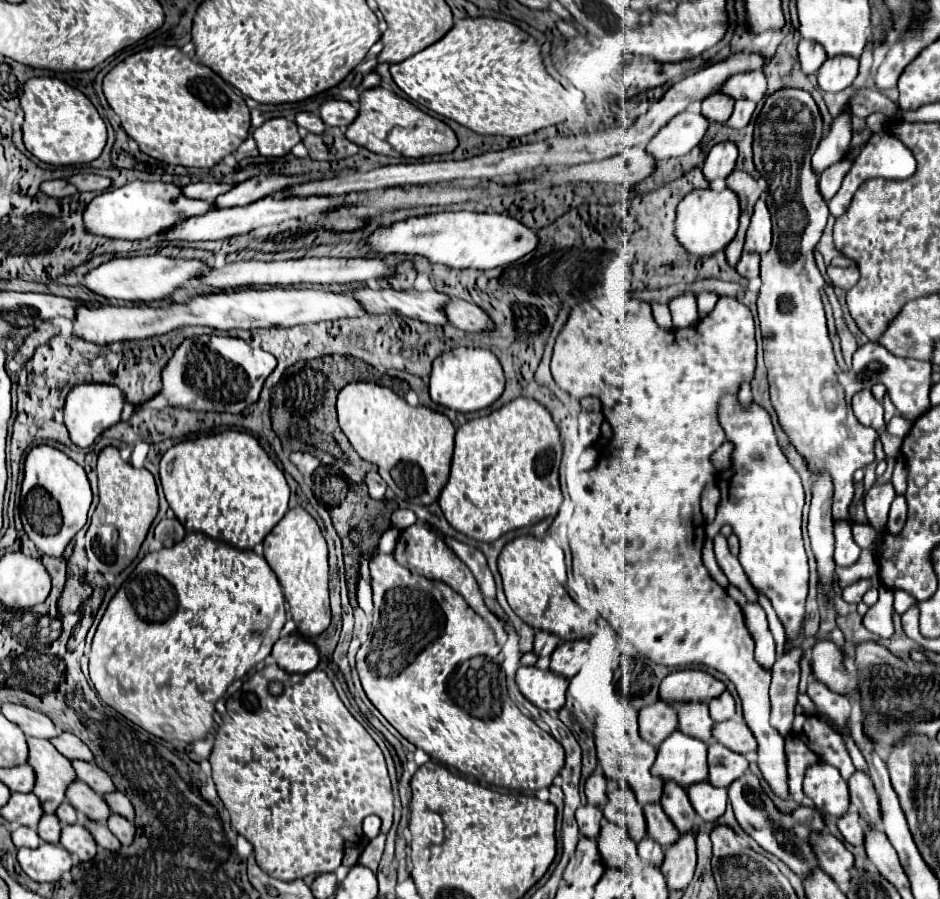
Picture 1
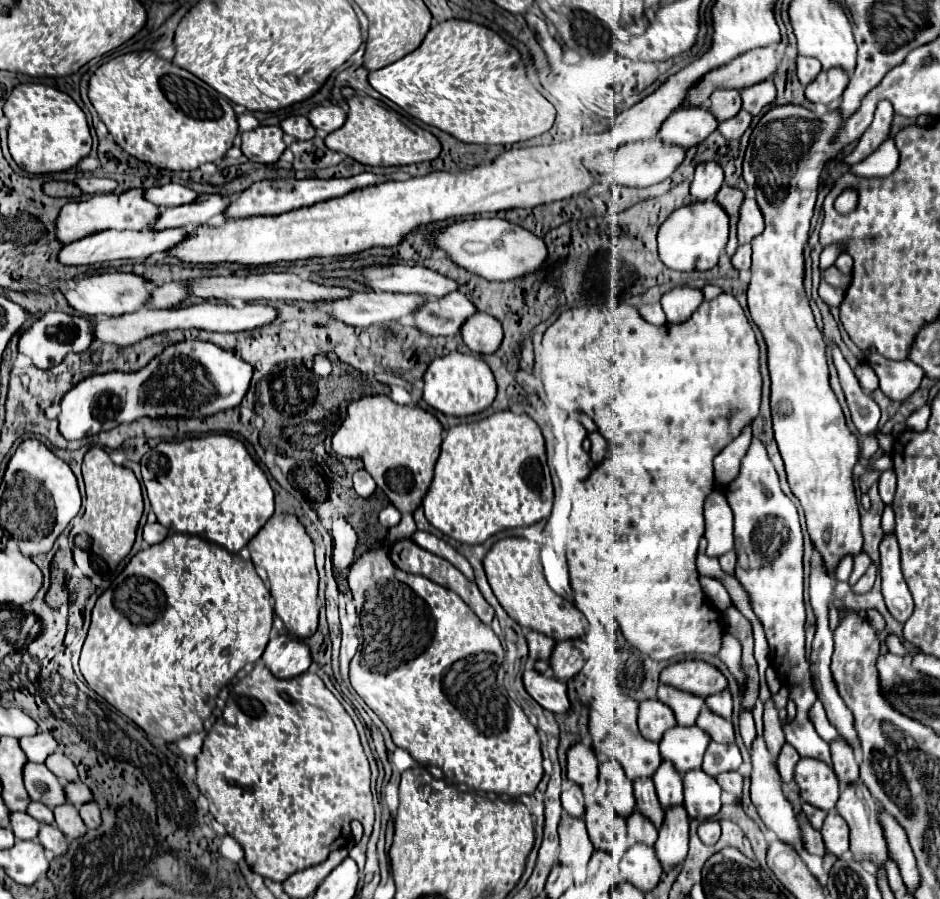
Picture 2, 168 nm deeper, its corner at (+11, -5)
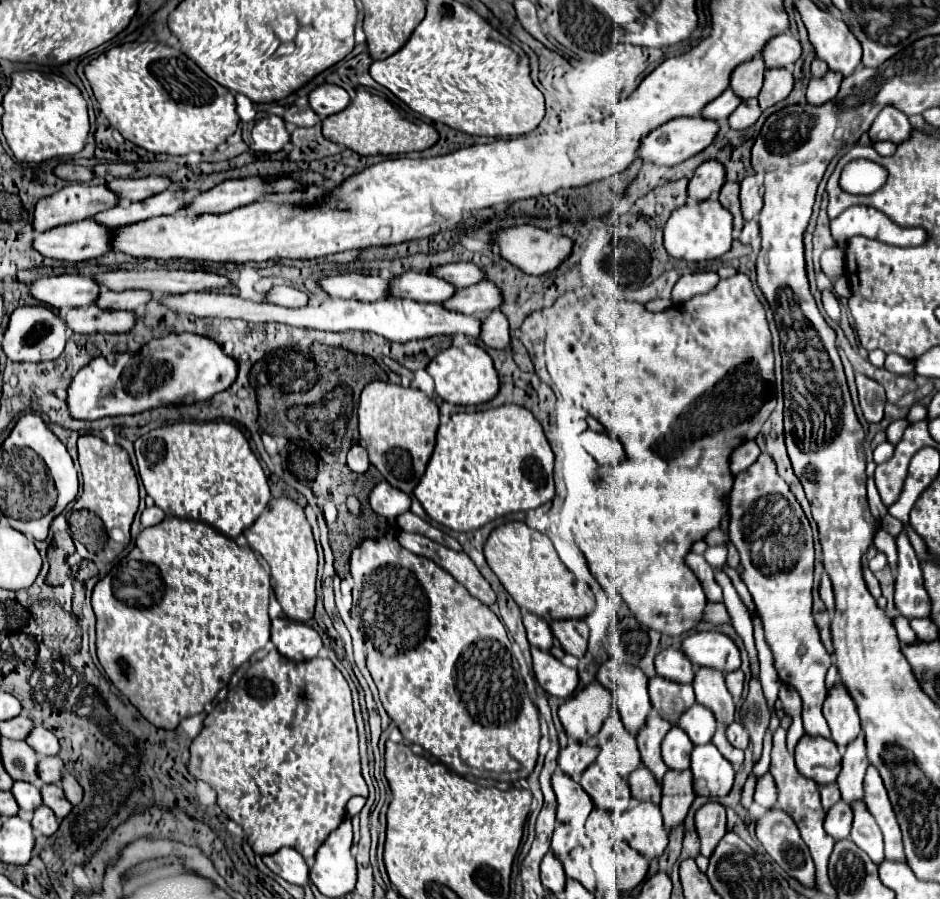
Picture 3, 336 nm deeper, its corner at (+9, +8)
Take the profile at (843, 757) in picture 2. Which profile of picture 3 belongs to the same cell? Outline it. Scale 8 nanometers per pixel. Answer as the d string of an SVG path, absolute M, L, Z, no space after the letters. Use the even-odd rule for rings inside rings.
M835 683L835 687L829 689L827 699L823 703L823 715L831 727L831 739L835 739L841 751L861 731L855 701L851 699L843 683Z

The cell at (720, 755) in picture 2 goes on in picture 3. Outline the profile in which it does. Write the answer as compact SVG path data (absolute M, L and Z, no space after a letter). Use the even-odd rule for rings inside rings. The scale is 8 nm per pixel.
M733 721L729 727L727 727L727 739L731 741L731 745L739 747L739 749L747 749L749 745L749 733L745 731L745 727L737 721Z

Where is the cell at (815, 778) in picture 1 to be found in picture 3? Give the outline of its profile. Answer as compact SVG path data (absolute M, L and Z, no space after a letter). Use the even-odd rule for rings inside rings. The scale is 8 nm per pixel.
M803 735L795 747L795 763L801 775L819 785L833 783L841 771L841 753L833 739Z

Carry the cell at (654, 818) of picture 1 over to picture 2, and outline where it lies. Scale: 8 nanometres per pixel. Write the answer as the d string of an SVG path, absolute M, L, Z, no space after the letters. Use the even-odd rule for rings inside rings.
M639 780L637 784L633 784L633 792L635 792L635 800L637 800L637 812L641 812L645 818L649 818L653 822L653 826L659 830L663 824L665 812L657 804L653 780Z

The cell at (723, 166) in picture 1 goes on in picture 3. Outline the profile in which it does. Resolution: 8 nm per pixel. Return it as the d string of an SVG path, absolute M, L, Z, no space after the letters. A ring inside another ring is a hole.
M705 161L697 167L695 175L689 181L689 197L695 201L705 201L719 193L725 181L725 169L719 161Z

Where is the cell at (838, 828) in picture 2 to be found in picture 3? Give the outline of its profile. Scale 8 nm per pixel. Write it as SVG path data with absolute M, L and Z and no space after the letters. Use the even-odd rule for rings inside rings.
M839 801L837 805L833 805L829 811L827 811L827 817L825 817L825 831L835 839L845 839L849 837L849 831L851 831L851 823L853 823L853 811L847 803Z

